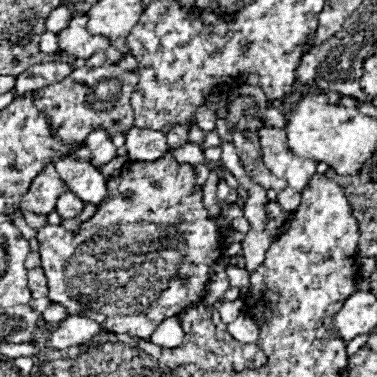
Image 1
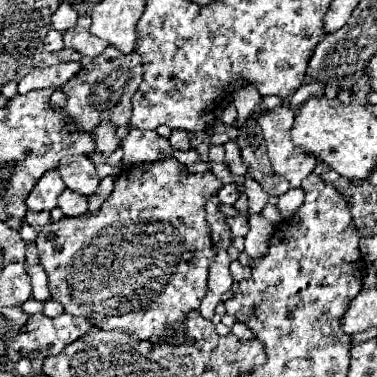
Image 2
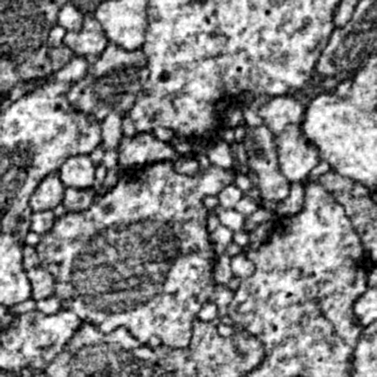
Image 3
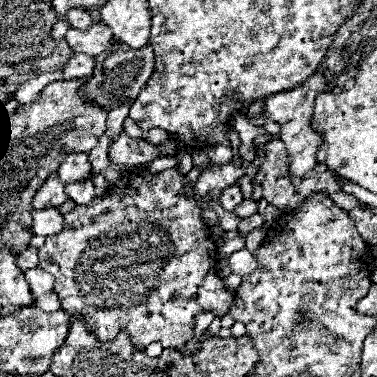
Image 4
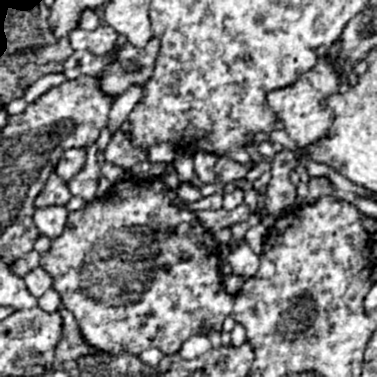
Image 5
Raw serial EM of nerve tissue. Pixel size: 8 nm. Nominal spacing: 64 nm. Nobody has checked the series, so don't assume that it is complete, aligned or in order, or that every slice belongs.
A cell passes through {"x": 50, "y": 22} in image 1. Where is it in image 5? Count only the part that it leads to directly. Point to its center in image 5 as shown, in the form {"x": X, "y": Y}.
{"x": 89, "y": 20}

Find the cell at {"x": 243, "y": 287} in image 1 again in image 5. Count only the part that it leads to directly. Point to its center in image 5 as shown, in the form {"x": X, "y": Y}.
{"x": 244, "y": 261}

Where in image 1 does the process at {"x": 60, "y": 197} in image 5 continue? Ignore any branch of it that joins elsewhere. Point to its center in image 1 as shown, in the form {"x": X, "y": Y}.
{"x": 44, "y": 191}

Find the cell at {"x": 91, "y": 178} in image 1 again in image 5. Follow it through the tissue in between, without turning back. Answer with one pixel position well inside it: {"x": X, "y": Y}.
{"x": 71, "y": 162}

